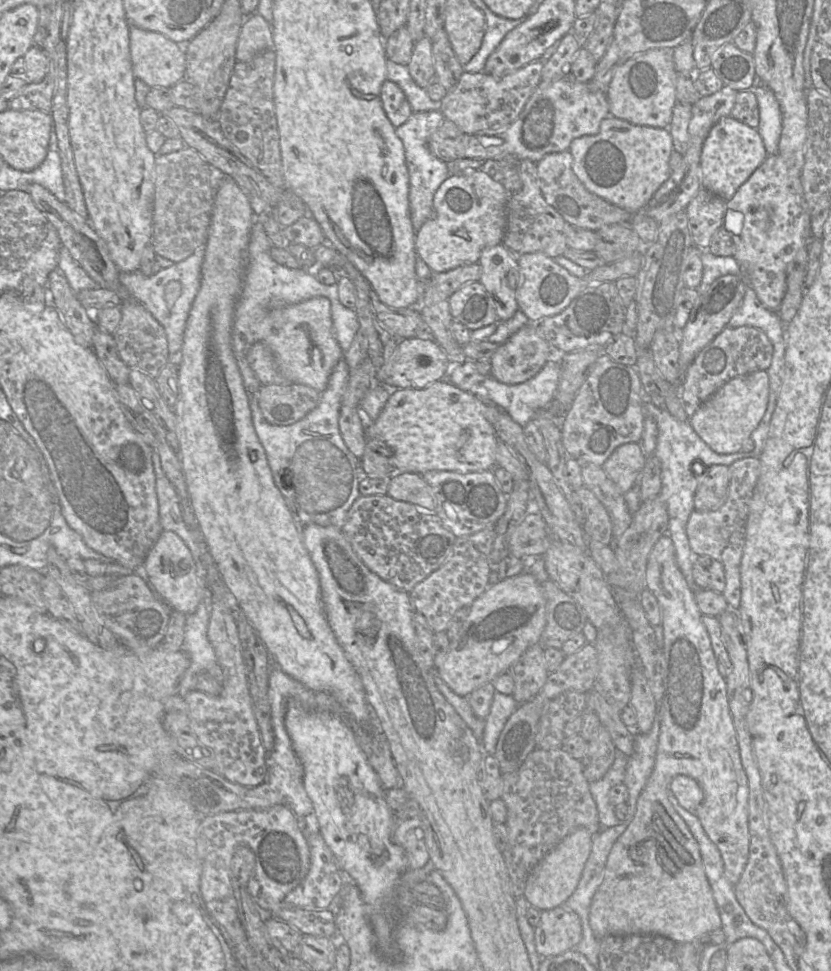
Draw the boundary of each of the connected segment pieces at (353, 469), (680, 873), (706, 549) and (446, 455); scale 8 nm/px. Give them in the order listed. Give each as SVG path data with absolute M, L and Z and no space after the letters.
M341 359L331 373L326 389L321 392L318 405L303 419L288 426L272 425L265 420L258 403L260 382L253 371L240 374L248 393L253 426L265 450L274 483L300 525L342 529L348 511L361 496L359 483L366 475L360 459L346 446L338 425L348 374L349 368Z
M664 534L653 546L646 568L646 587L657 598L664 632L662 650L663 698L659 711L660 731L653 771L636 803L635 813L607 857L602 881L592 899L589 924L594 936L659 935L677 942L707 942L706 937L722 930L712 889L704 872L700 849L687 824L669 801L669 785L677 775L686 775L701 786L704 798L696 815L721 855L724 874L734 886L740 879L749 854L748 783L735 730L728 710L726 681L718 670L702 613L695 600L696 590L681 573L673 542Z
M747 457L729 466L730 483L726 501L714 511L694 510L689 516L686 531L694 555L708 555L719 561L725 572L722 592L728 607L739 609L741 603L741 561L743 556L749 507L761 472L761 458Z
M447 380L423 388L393 388L379 416L367 422L365 435L383 441L391 452L389 463L402 472L423 474L431 470L471 473L491 471L496 464L498 437L494 427L480 411L480 402Z

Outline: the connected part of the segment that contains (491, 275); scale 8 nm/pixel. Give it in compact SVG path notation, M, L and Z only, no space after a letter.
M498 244L496 246L483 249L478 260L478 264L481 267L479 282L484 285L487 292L494 300L498 320L508 320L512 318L519 310L519 307L515 297L516 289L511 288L508 285L507 274L510 271L516 271L518 276L520 276L517 257L513 257L502 244Z

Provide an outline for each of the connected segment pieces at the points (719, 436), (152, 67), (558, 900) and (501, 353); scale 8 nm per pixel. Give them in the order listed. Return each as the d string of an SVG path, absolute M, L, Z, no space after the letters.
M756 371L731 379L708 398L688 421L698 436L716 453L741 451L743 442L751 438L761 422L769 401L767 371Z
M130 24L129 46L133 74L136 79L142 80L150 88L171 88L174 84L186 77L184 47L180 48L177 43L170 40L165 35Z
M578 828L567 835L548 852L531 870L526 880L524 898L539 911L561 906L574 892L592 846L592 834L586 828Z
M526 324L494 351L490 375L505 384L523 383L541 370L549 353L551 346L539 335L537 324Z

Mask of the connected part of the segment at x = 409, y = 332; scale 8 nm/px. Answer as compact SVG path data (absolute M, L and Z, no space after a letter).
M371 287L369 296L376 317L378 318L380 323L392 334L401 339L411 337L430 338L428 327L422 319L422 316L418 310L412 307L393 308L388 305L385 305L379 300L378 296L371 289Z

